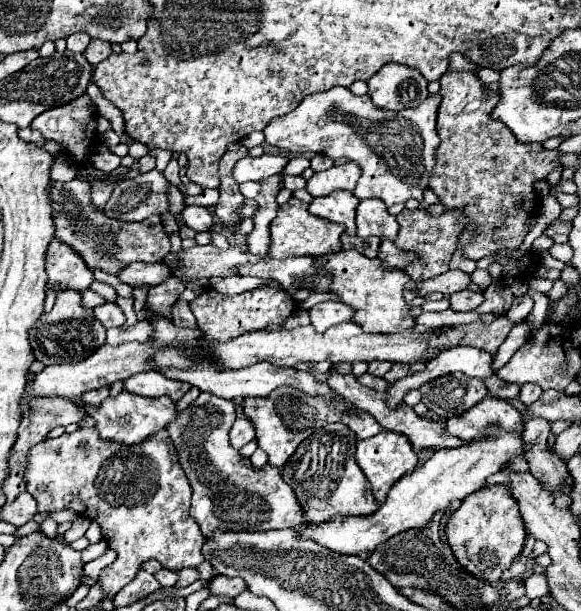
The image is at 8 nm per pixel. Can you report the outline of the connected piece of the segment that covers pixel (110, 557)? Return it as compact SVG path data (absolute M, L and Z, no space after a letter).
M108 550L104 556L100 556L98 560L92 560L92 562L86 562L83 566L83 572L88 578L92 578L92 580L98 580L100 575L100 570L104 568L104 566L108 566L110 562L114 562L114 558L116 558L116 554L114 554L114 550Z

